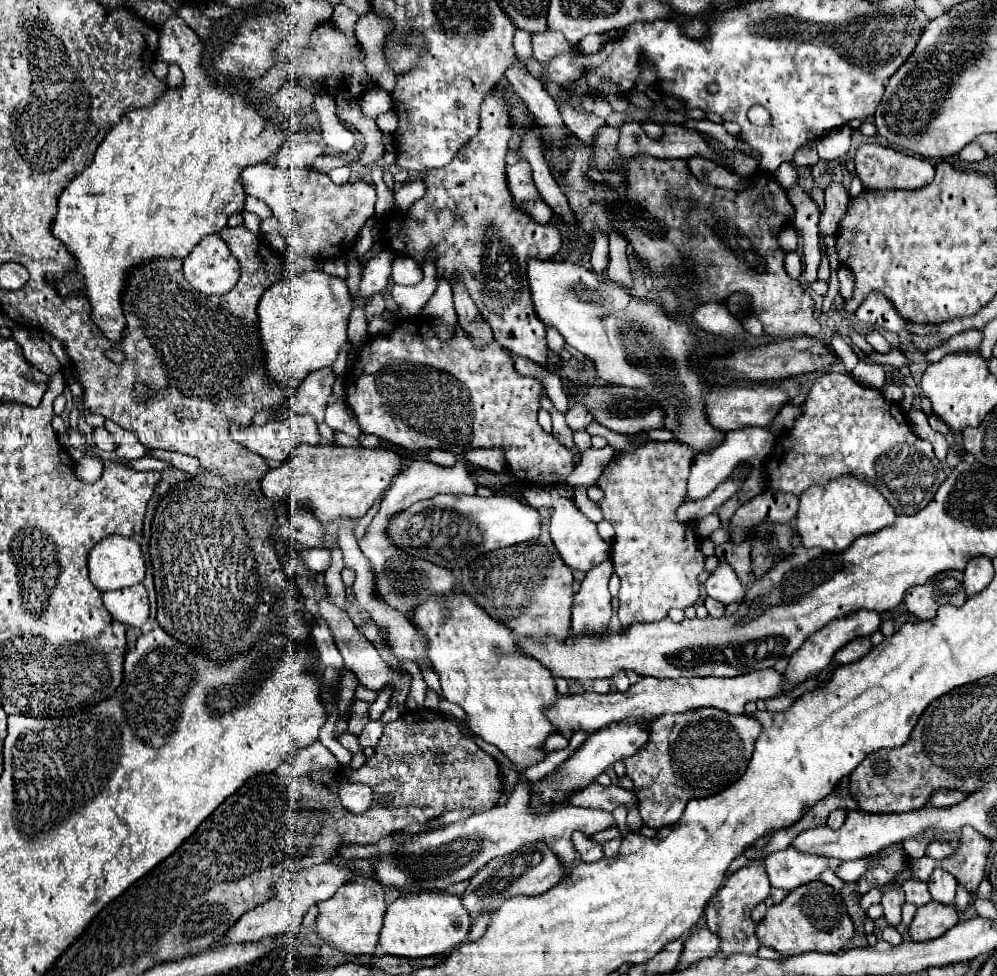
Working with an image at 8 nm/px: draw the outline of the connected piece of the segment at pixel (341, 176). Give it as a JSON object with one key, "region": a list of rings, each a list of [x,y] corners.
{"region":[[[340,167],[340,169],[332,169],[328,175],[330,175],[330,179],[332,179],[336,185],[344,185],[344,183],[350,181],[352,171],[350,171],[348,167]]]}

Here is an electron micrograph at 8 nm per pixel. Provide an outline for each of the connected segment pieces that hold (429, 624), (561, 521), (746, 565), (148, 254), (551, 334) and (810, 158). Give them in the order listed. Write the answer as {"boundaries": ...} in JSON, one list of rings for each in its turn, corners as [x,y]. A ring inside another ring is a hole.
{"boundaries":[[[[454,591],[446,597],[428,597],[424,605],[414,609],[414,625],[428,637],[428,657],[432,659],[434,671],[440,677],[444,699],[460,705],[466,711],[468,729],[482,741],[496,745],[514,765],[522,769],[540,763],[546,757],[546,739],[552,733],[558,733],[558,729],[544,715],[544,711],[558,699],[550,671],[542,663],[516,653],[518,643],[512,631],[488,617],[484,609],[480,609],[470,601],[468,595],[460,591]],[[496,649],[506,651],[506,655],[496,655]]],[[[560,497],[558,503],[554,505],[554,513],[550,519],[550,539],[558,551],[558,555],[562,557],[562,561],[570,567],[570,569],[578,569],[578,571],[588,571],[594,565],[600,565],[604,561],[604,557],[608,557],[610,545],[606,541],[600,539],[598,531],[596,531],[596,523],[592,523],[576,505],[572,499],[568,497]]],[[[732,543],[718,545],[714,549],[714,555],[718,559],[726,559],[726,563],[732,565],[738,579],[744,583],[744,587],[748,587],[754,581],[752,561],[750,561],[750,545],[748,543],[742,543],[742,545],[732,545]]],[[[176,14],[160,27],[158,53],[162,61],[180,65],[184,83],[178,89],[168,89],[150,109],[126,113],[122,121],[112,127],[98,145],[92,165],[62,191],[58,215],[52,223],[52,235],[76,257],[74,271],[56,283],[58,295],[86,295],[90,319],[112,343],[122,337],[126,327],[122,291],[130,271],[152,259],[184,259],[204,235],[220,233],[230,215],[244,211],[246,193],[240,183],[242,169],[268,163],[278,155],[284,143],[282,125],[262,115],[256,105],[246,105],[244,99],[228,87],[218,87],[206,77],[200,67],[202,43],[188,25],[182,25],[182,19]]],[[[548,327],[548,349],[560,353],[560,351],[564,349],[564,343],[566,343],[566,341],[564,341],[564,337],[558,333],[558,329]]],[[[804,145],[802,149],[796,151],[796,157],[794,157],[794,165],[796,167],[812,167],[818,161],[820,161],[820,157],[818,157],[814,145]]]]}

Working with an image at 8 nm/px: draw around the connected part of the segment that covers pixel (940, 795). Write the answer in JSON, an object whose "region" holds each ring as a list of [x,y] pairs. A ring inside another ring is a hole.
{"region":[[[942,789],[936,791],[934,797],[930,797],[930,805],[934,807],[950,807],[950,805],[958,805],[958,801],[964,801],[968,795],[962,791],[950,791],[950,789]]]}

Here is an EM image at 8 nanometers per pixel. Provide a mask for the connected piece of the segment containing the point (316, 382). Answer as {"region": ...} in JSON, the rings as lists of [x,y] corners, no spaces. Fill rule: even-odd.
{"region":[[[330,369],[314,371],[302,381],[296,395],[292,397],[294,403],[290,403],[292,413],[310,413],[318,423],[324,421],[324,409],[328,405],[328,397],[332,393],[334,385],[334,373]]]}

